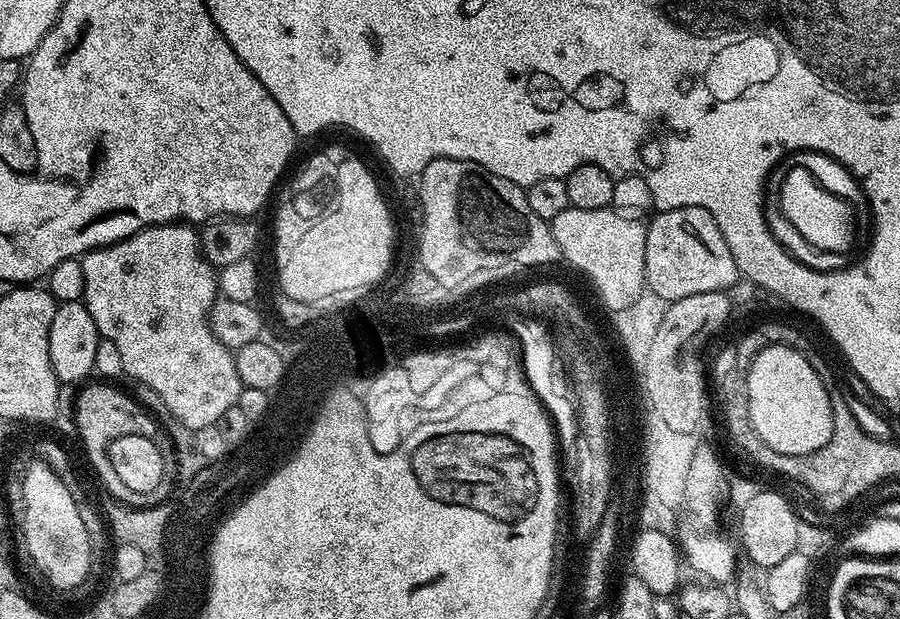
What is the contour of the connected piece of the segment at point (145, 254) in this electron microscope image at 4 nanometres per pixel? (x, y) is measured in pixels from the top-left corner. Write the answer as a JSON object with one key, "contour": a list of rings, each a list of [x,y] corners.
{"contour":[[[187,222],[174,224],[159,224],[153,228],[144,228],[136,232],[130,238],[119,240],[117,244],[107,244],[105,248],[96,248],[92,252],[86,252],[79,257],[82,266],[82,274],[86,278],[84,287],[84,299],[82,303],[90,310],[90,318],[94,318],[94,326],[100,331],[101,337],[112,339],[118,351],[122,354],[122,366],[124,372],[138,383],[146,383],[151,389],[161,396],[171,413],[183,426],[195,430],[202,427],[219,425],[222,414],[226,410],[236,407],[236,400],[240,397],[241,383],[236,369],[236,358],[234,352],[228,349],[215,337],[209,324],[209,313],[218,299],[218,272],[212,263],[200,252],[200,237],[197,229]]]}

